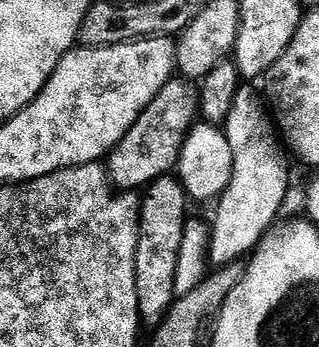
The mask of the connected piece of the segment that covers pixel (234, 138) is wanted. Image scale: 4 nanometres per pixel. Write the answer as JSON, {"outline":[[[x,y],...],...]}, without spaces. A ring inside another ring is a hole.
{"outline":[[[249,83],[238,86],[230,105],[230,111],[223,122],[223,130],[228,142],[229,152],[232,154],[233,176],[229,179],[228,186],[218,196],[213,219],[209,221],[210,240],[207,255],[210,262],[217,267],[236,262],[239,258],[242,258],[246,249],[249,249],[253,243],[260,241],[274,224],[275,220],[272,219],[272,215],[276,208],[282,207],[291,187],[289,163],[281,153],[283,147],[279,133],[274,120],[263,106],[262,96],[256,86]]]}

